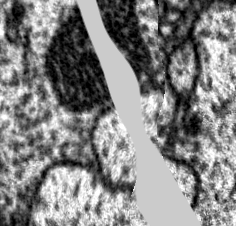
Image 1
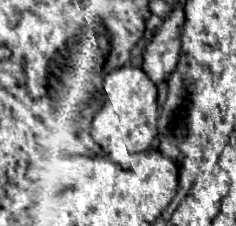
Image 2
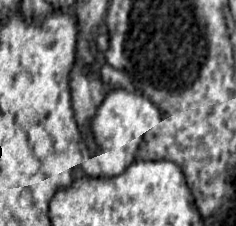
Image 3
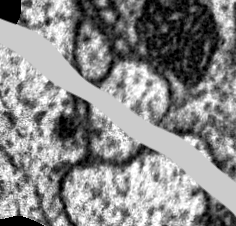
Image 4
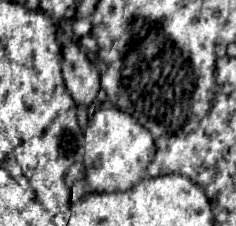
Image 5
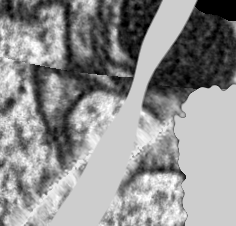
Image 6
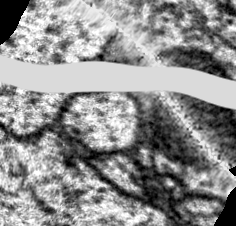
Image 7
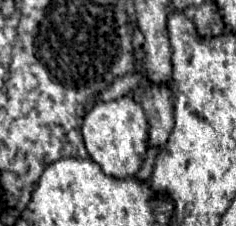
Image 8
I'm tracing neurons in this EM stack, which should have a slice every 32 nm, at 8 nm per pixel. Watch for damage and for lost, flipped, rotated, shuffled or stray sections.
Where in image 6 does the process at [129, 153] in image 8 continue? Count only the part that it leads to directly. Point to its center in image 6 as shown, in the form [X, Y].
[103, 122]

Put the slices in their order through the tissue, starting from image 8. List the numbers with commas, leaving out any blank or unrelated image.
8, 6, 3, 7, 1, 4, 5, 2

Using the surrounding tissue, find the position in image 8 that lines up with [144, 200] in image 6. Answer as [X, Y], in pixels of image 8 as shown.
[89, 188]

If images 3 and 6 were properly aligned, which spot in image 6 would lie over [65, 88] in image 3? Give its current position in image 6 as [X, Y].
[29, 77]

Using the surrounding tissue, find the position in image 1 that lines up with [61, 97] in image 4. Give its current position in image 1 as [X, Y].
[199, 93]

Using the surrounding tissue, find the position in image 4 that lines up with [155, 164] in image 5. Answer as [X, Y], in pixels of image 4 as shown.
[167, 119]

